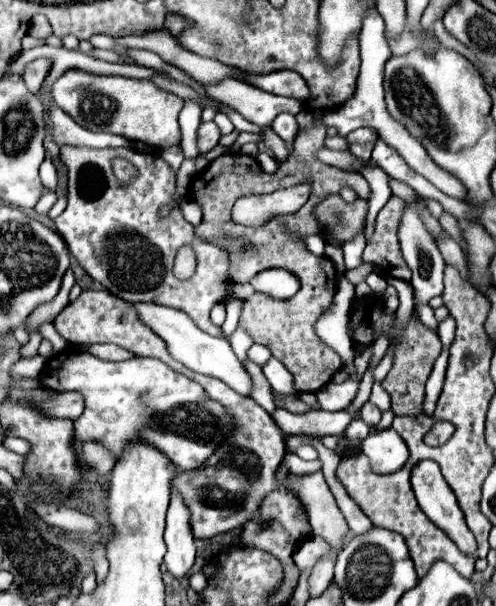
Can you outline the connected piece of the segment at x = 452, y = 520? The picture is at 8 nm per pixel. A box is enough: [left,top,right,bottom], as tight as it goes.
[412,461,476,557]

